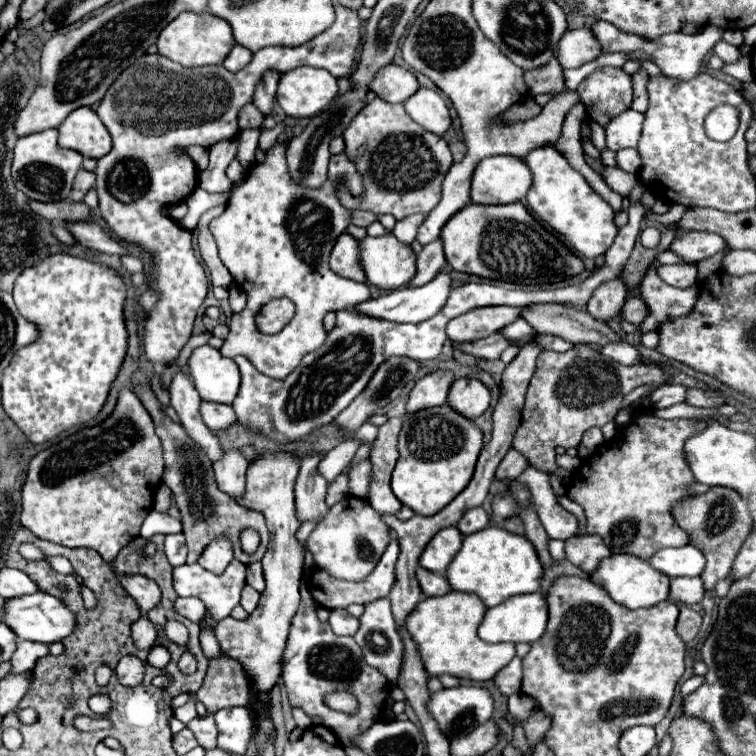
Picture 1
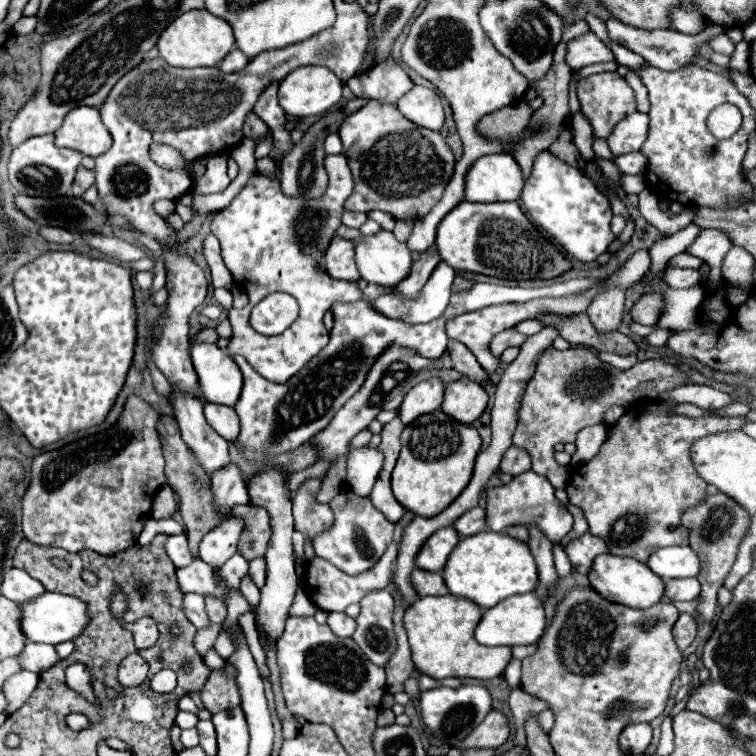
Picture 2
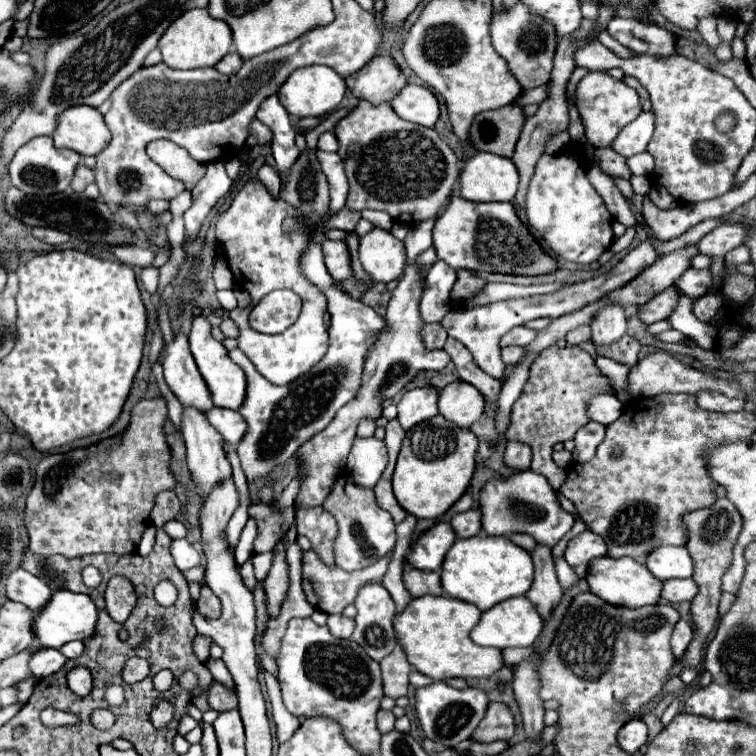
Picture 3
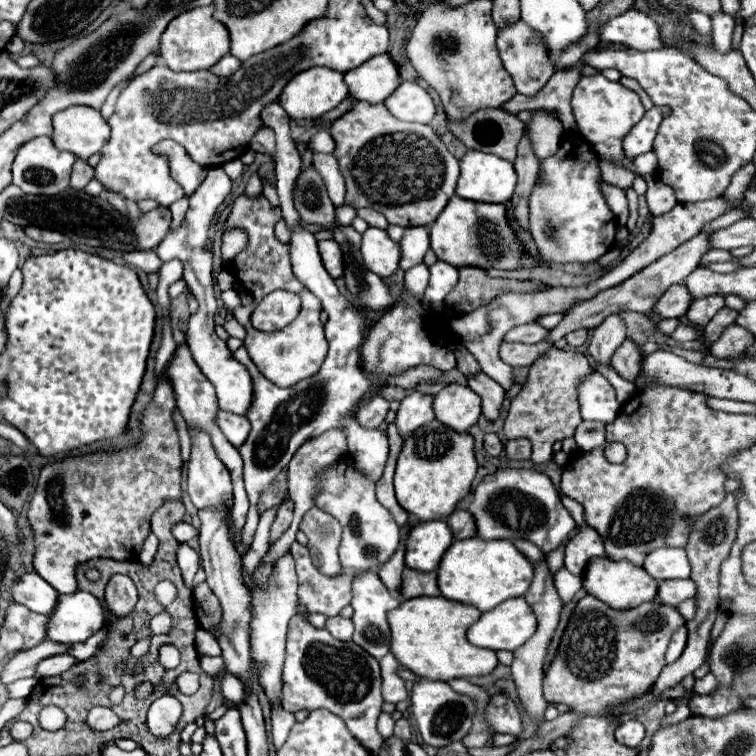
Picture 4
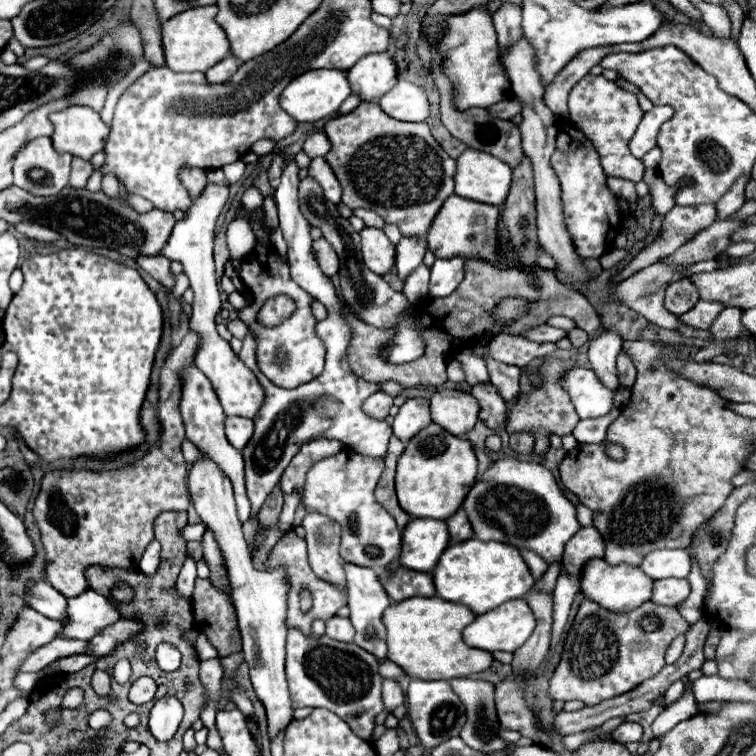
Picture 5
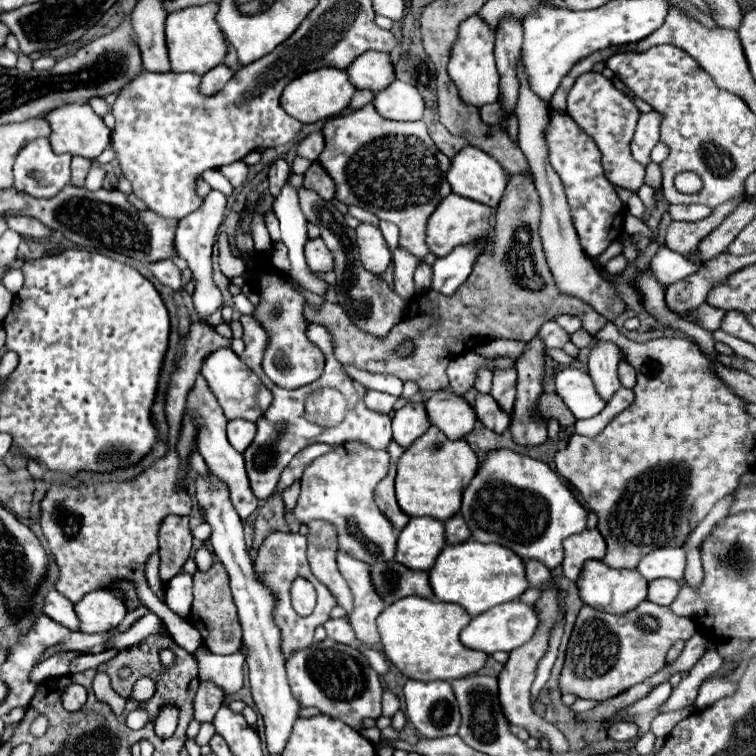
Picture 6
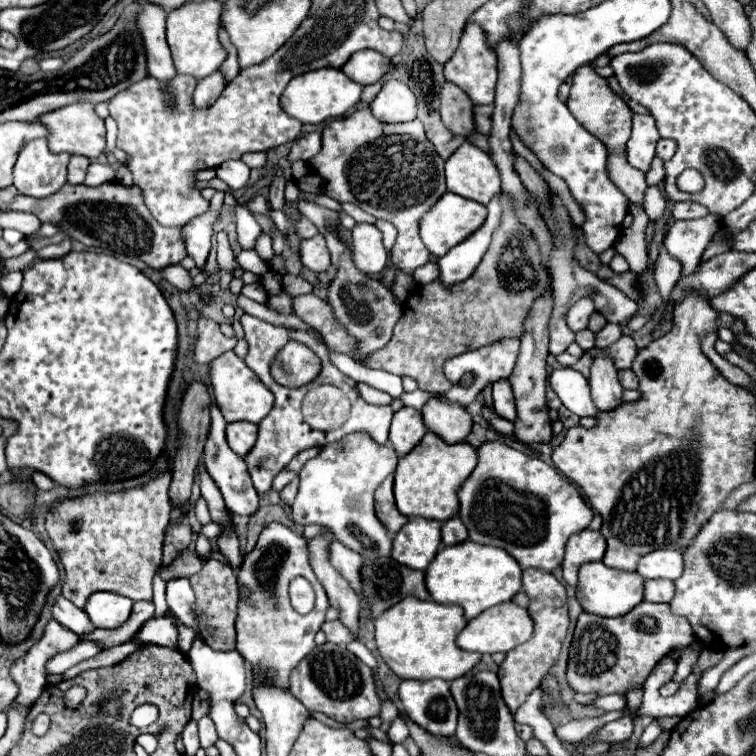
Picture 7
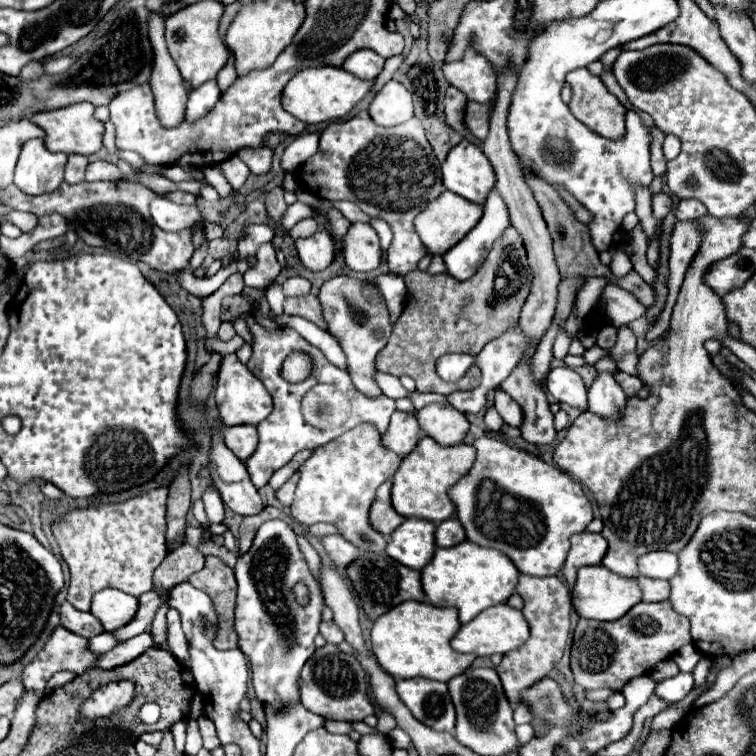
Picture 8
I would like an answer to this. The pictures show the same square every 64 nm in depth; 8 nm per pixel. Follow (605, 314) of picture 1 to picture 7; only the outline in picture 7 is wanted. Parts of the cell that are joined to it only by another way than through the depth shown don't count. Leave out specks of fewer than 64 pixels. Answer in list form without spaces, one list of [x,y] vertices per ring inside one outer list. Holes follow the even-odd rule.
[[[594,358],[590,374],[592,402],[602,412],[610,412],[622,404],[622,386],[616,378],[616,368],[610,358]]]

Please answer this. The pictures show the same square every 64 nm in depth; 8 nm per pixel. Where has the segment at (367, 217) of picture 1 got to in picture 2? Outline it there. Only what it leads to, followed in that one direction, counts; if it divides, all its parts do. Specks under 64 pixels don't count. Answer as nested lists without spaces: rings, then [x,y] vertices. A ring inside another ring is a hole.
[[[344,210],[342,214],[342,224],[348,226],[348,228],[360,228],[366,220],[366,214],[362,212],[350,212],[350,210]]]

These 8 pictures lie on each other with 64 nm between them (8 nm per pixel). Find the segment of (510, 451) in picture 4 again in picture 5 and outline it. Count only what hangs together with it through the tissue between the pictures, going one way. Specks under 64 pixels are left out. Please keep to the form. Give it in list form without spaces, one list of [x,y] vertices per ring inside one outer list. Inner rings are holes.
[[[514,432],[510,434],[510,446],[516,450],[516,452],[532,452],[534,450],[534,444],[536,444],[536,438],[532,432]]]

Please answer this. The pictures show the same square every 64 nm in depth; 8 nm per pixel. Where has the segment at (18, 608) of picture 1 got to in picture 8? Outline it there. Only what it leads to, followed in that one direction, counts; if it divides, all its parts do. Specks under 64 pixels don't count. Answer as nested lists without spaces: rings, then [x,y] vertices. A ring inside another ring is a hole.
[[[106,588],[92,598],[92,614],[102,622],[106,630],[118,630],[126,626],[138,612],[138,598],[126,592]]]

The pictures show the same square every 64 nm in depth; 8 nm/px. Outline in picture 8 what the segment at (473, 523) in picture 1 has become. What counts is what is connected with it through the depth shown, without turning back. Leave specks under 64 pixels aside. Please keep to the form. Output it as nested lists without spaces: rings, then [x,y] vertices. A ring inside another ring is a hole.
[[[448,518],[436,526],[436,546],[450,548],[460,544],[464,538],[464,528],[456,518]]]

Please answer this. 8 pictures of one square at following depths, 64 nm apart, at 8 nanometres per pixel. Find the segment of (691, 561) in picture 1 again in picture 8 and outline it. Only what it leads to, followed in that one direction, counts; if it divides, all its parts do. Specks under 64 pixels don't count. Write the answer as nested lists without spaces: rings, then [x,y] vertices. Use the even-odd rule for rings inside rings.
[[[648,552],[638,558],[638,570],[648,578],[670,580],[678,570],[678,558],[674,552]]]

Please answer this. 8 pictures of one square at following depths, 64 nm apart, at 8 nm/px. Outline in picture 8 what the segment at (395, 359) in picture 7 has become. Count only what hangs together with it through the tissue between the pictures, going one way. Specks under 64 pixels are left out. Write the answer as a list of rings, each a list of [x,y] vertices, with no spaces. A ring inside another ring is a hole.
[[[508,228],[508,232],[504,232],[492,246],[480,272],[464,282],[458,282],[448,274],[430,276],[420,268],[408,272],[404,276],[408,292],[406,308],[396,322],[388,344],[376,356],[376,368],[398,378],[414,378],[418,392],[438,392],[448,396],[456,390],[474,390],[480,384],[478,366],[472,366],[458,384],[448,384],[440,380],[434,364],[444,352],[468,352],[476,356],[490,340],[514,326],[528,296],[528,280],[532,280],[532,274],[528,272],[522,240],[514,228]]]

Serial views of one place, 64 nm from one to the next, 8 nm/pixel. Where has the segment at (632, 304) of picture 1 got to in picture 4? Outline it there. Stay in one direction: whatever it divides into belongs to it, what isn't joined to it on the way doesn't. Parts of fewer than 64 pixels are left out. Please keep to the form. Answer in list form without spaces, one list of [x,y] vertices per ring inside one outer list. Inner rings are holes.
[[[676,284],[676,286],[670,286],[662,300],[658,300],[656,304],[656,314],[664,316],[664,318],[680,318],[686,314],[686,310],[690,308],[692,304],[692,294],[688,292],[688,288],[684,284]]]

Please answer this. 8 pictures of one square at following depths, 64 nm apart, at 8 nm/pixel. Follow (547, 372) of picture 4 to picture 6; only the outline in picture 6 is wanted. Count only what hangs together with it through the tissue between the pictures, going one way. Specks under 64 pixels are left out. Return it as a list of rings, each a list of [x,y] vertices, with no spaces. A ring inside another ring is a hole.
[[[542,394],[538,402],[538,414],[544,418],[556,418],[560,424],[572,424],[574,416],[572,412],[564,406],[564,402],[556,394]]]

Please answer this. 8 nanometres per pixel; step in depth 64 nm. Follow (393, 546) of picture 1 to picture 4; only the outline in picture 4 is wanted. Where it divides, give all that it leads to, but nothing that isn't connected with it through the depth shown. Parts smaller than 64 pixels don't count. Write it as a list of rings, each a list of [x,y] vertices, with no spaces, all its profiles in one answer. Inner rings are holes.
[[[294,542],[288,552],[294,556],[296,562],[296,574],[298,574],[298,600],[306,606],[306,614],[300,614],[308,618],[310,614],[324,614],[326,618],[338,616],[338,612],[350,604],[352,592],[352,576],[336,576],[328,578],[322,576],[308,554],[308,548],[300,542]]]

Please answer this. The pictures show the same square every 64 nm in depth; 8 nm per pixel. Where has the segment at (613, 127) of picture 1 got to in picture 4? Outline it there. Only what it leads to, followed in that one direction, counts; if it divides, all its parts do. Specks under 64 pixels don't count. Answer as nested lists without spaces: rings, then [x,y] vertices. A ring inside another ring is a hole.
[[[648,110],[644,114],[644,118],[634,128],[634,146],[632,146],[632,132],[624,138],[624,150],[628,152],[628,156],[636,158],[636,156],[652,150],[658,126],[668,114],[670,114],[670,110]]]

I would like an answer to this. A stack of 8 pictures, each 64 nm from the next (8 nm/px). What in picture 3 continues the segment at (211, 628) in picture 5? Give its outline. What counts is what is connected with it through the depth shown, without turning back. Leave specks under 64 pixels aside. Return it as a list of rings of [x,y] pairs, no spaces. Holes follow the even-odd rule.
[[[204,586],[200,590],[200,598],[198,598],[198,612],[206,618],[218,618],[220,616],[220,600],[218,596],[208,588]]]

